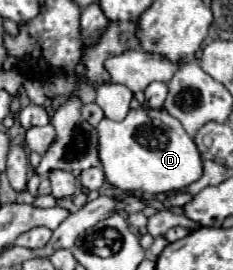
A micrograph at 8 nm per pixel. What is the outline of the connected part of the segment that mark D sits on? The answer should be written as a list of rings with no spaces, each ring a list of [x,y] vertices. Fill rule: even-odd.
[[[129,109],[123,121],[101,119],[97,125],[99,161],[109,185],[123,191],[143,191],[149,195],[185,189],[203,173],[203,161],[193,137],[185,133],[181,123],[167,111]]]

